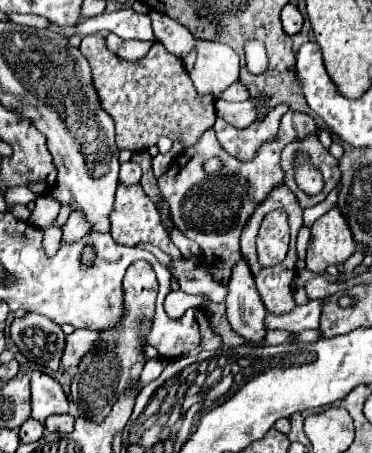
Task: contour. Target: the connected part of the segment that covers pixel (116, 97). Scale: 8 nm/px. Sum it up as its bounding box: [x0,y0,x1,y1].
[79,33,215,150]

